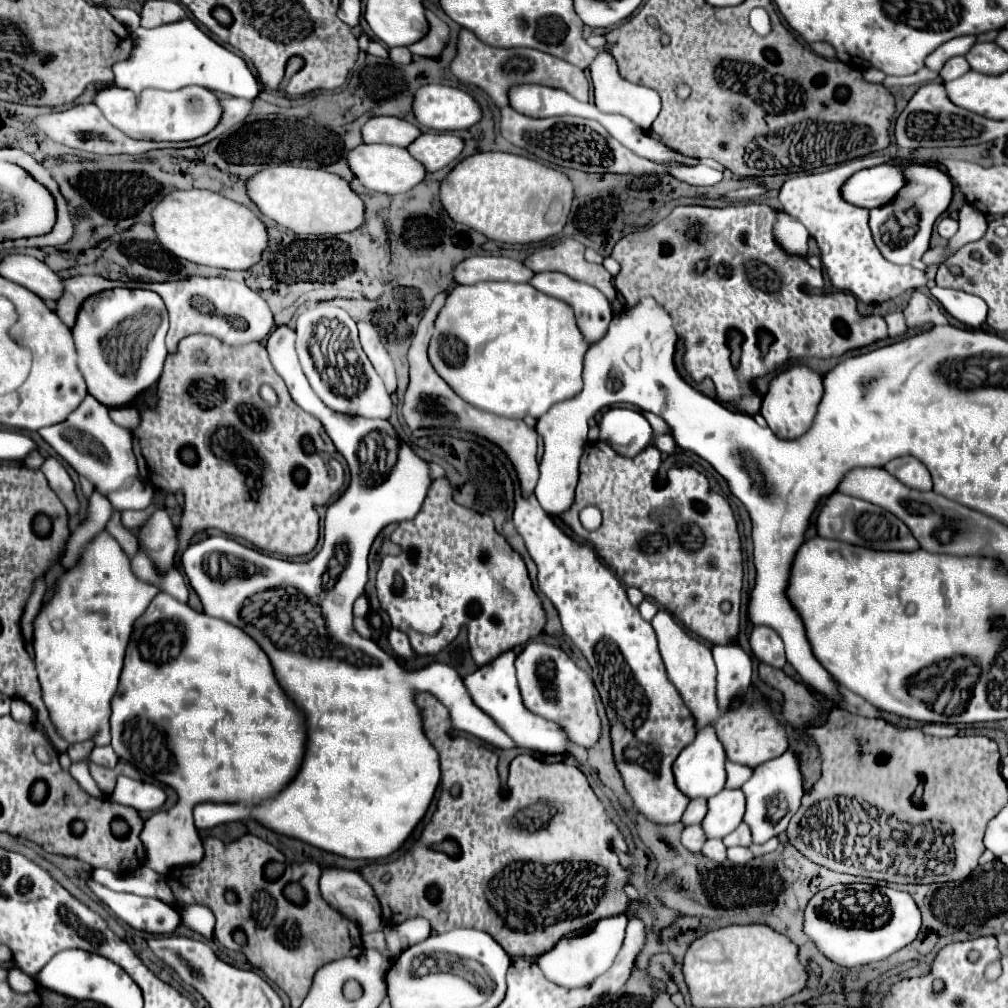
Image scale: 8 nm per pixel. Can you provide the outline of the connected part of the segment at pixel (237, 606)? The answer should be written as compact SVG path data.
M285 325L277 327L267 339L267 353L275 371L285 381L293 401L321 421L333 445L345 457L351 471L351 481L341 497L327 507L323 523L323 549L307 563L283 561L249 549L223 535L207 537L195 545L189 545L183 553L181 561L185 575L199 595L205 613L237 625L249 637L253 637L255 643L259 643L259 647L271 659L279 685L307 719L307 745L299 773L277 797L273 797L273 801L259 805L199 803L195 805L195 827L211 829L231 821L255 821L275 833L299 839L335 855L349 859L381 859L397 851L399 845L411 835L415 825L425 815L439 783L439 761L435 759L435 749L423 735L421 717L417 715L417 691L433 693L449 710L454 728L458 728L458 731L470 733L499 749L513 749L513 739L489 715L471 703L463 677L453 667L445 663L431 663L419 671L405 671L395 657L385 653L373 639L363 639L353 629L351 607L367 583L367 555L371 543L385 525L401 523L417 515L431 485L429 465L397 437L389 421L349 417L329 411L329 407L325 407L309 387L307 377L301 371L295 353L293 329Z

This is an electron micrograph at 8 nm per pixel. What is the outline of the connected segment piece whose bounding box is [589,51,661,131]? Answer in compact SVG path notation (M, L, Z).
M601 51L597 55L597 59L591 63L589 67L591 71L591 81L593 81L593 87L595 87L595 105L599 111L603 113L613 113L613 115L623 115L627 119L631 119L637 127L641 127L643 131L649 131L651 123L655 121L657 113L661 111L661 97L657 95L657 91L649 89L649 87L641 87L641 85L635 85L635 83L629 83L625 81L619 71L617 71L617 65L613 61L613 57L605 51Z

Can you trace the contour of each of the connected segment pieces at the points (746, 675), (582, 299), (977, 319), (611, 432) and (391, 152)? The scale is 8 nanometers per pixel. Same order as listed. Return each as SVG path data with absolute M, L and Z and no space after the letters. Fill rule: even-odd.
M715 645L711 648L717 665L718 704L727 709L735 696L743 697L751 687L751 657L739 645Z
M535 273L533 279L529 281L529 285L537 287L537 291L541 291L545 295L553 295L555 299L561 299L561 301L569 303L573 307L573 311L575 311L577 327L579 327L581 335L585 335L585 341L589 345L593 345L593 343L597 343L597 339L605 337L605 331L607 331L607 327L611 323L611 313L609 313L609 303L607 303L605 295L599 289L595 289L595 287L587 285L587 283L573 281L563 273Z
M933 287L931 295L943 305L943 309L951 317L961 321L963 325L971 329L983 327L987 319L987 303L981 297L975 297L963 291L955 291L955 289L941 289L941 287Z
M609 409L599 423L599 439L625 457L633 457L643 451L643 443L651 441L651 425L633 409Z
M359 145L351 149L345 155L345 159L347 159L351 173L361 181L365 189L385 193L385 195L407 193L411 187L415 187L425 177L423 165L415 161L405 149L395 147L395 145Z

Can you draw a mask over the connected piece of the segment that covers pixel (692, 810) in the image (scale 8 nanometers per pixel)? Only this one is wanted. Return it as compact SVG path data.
M691 799L683 817L681 817L681 823L685 827L689 827L693 823L701 823L705 813L707 813L707 799Z

